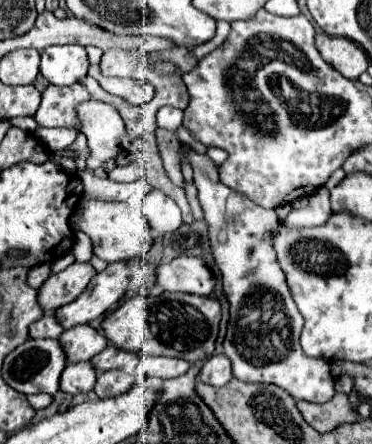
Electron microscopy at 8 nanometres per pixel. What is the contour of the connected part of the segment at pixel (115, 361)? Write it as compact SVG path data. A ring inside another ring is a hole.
M108 345L104 351L100 351L98 355L92 357L92 363L98 371L110 371L110 369L122 369L128 365L128 361L132 363L132 359L136 359L136 353L128 353L124 349L118 349L114 345Z

